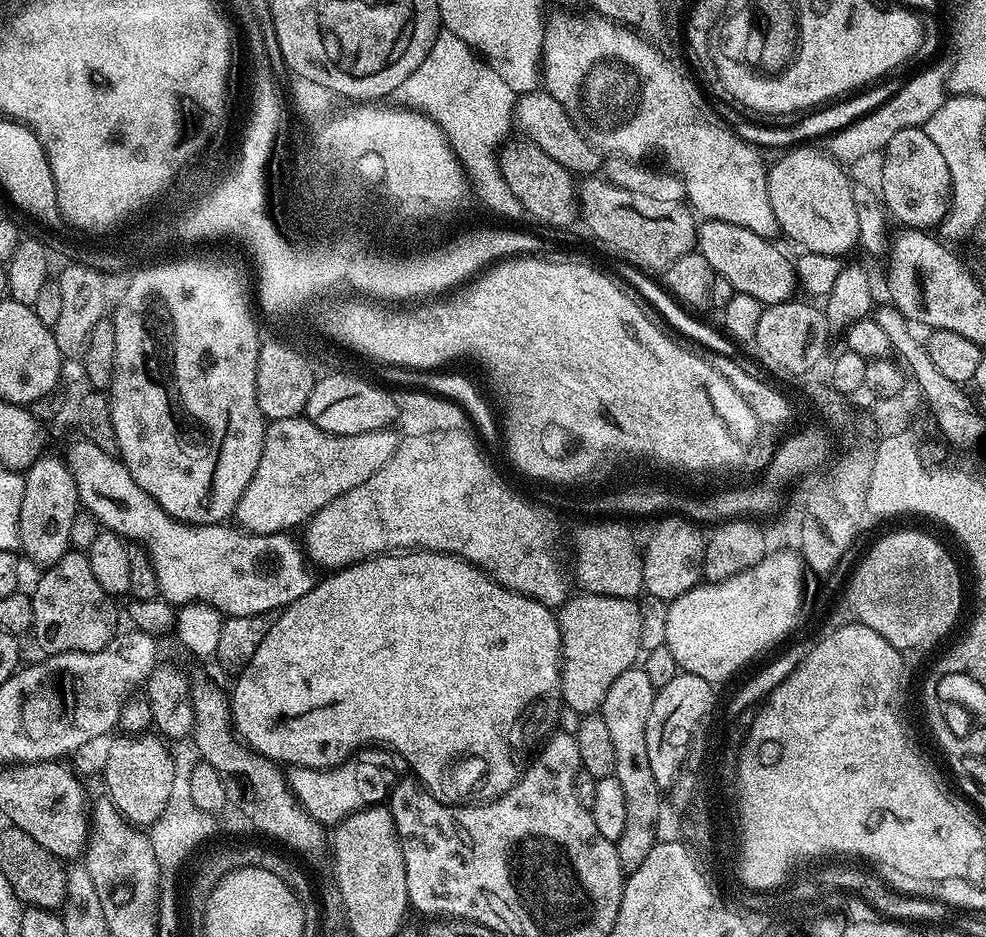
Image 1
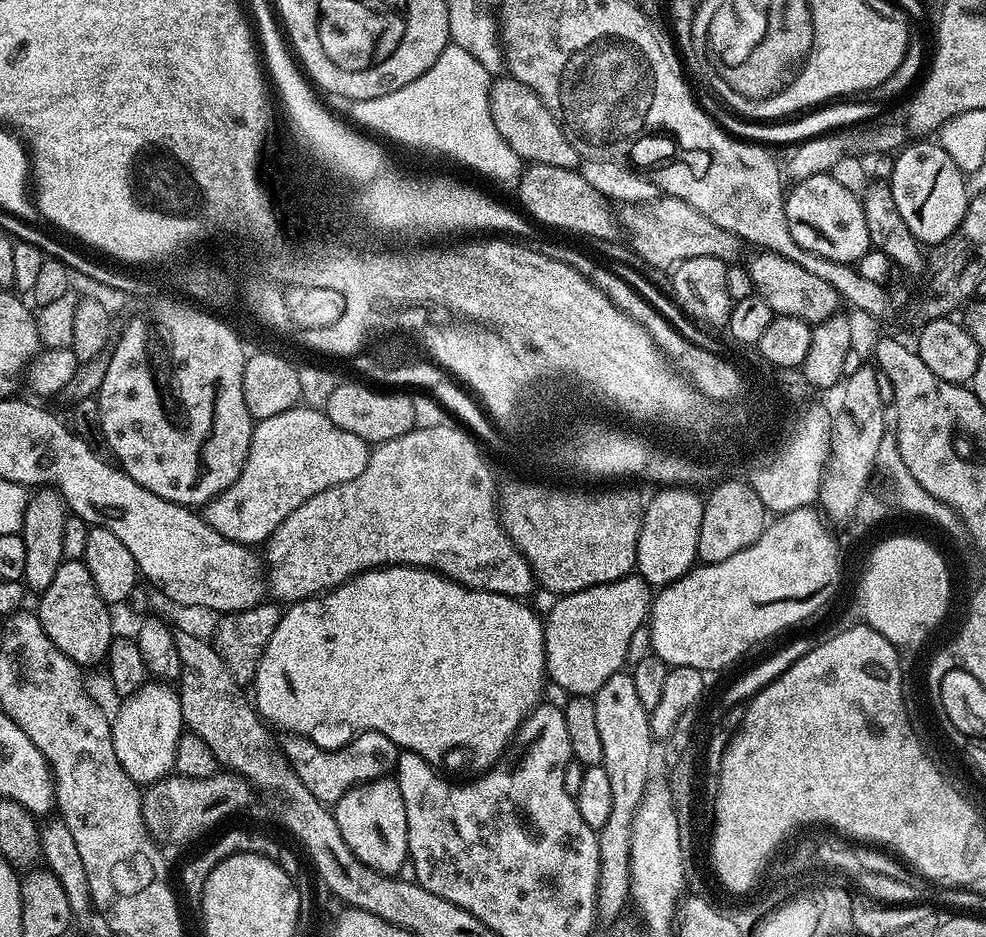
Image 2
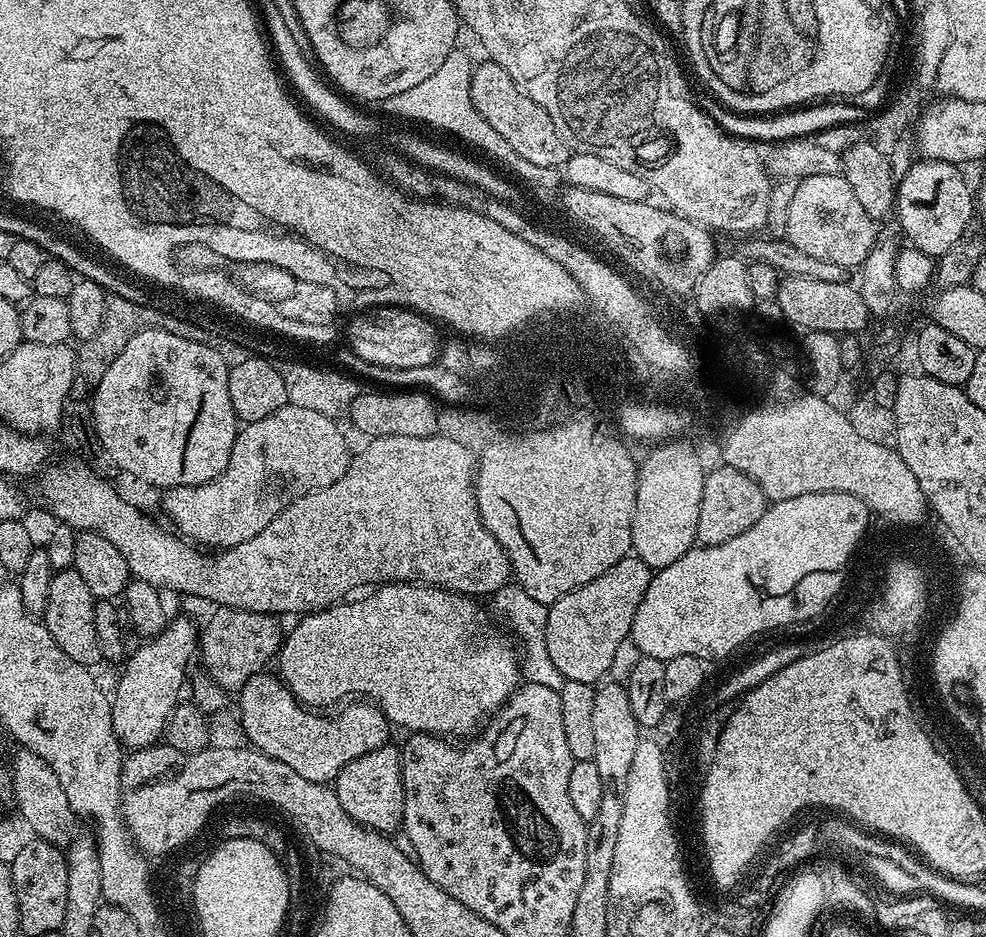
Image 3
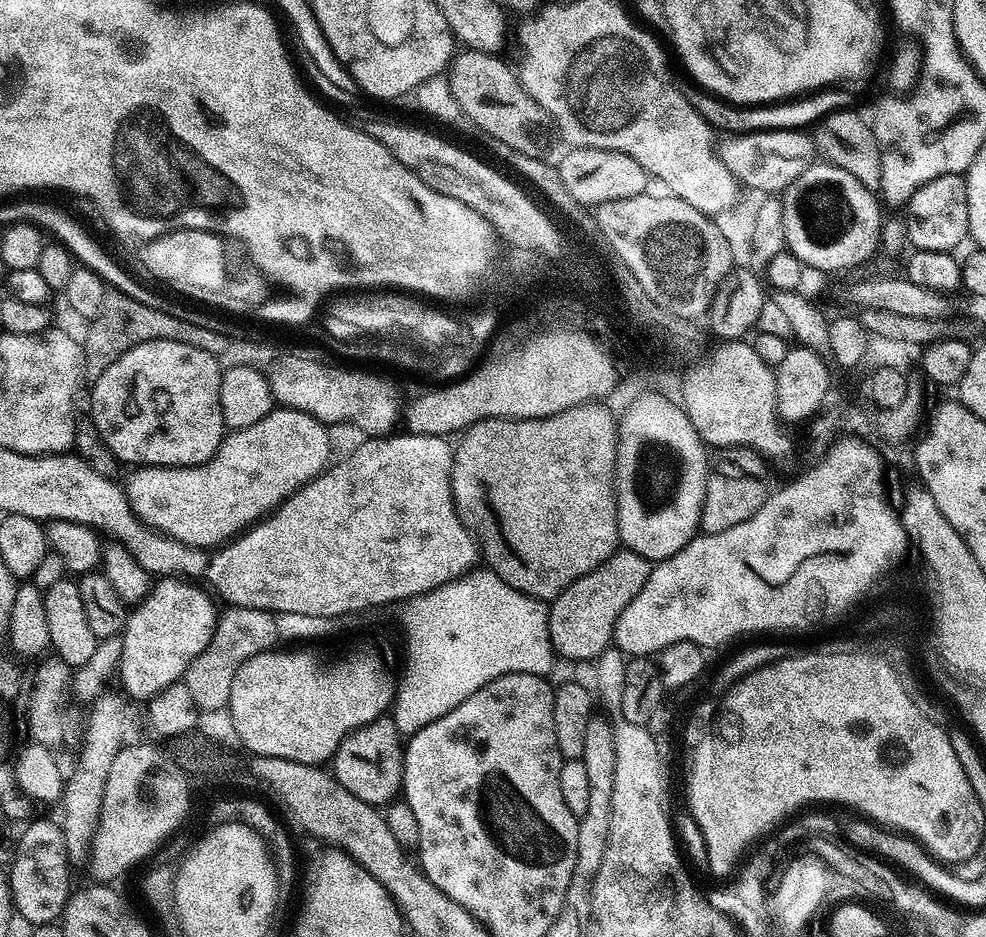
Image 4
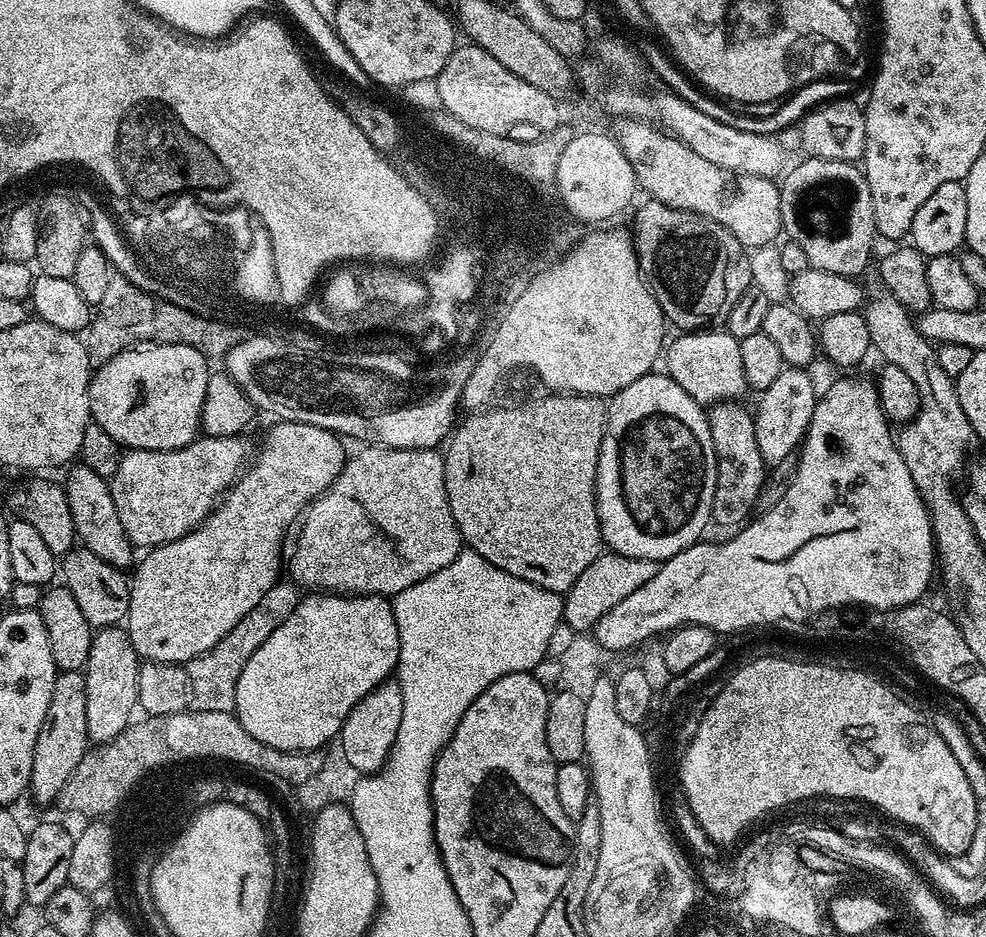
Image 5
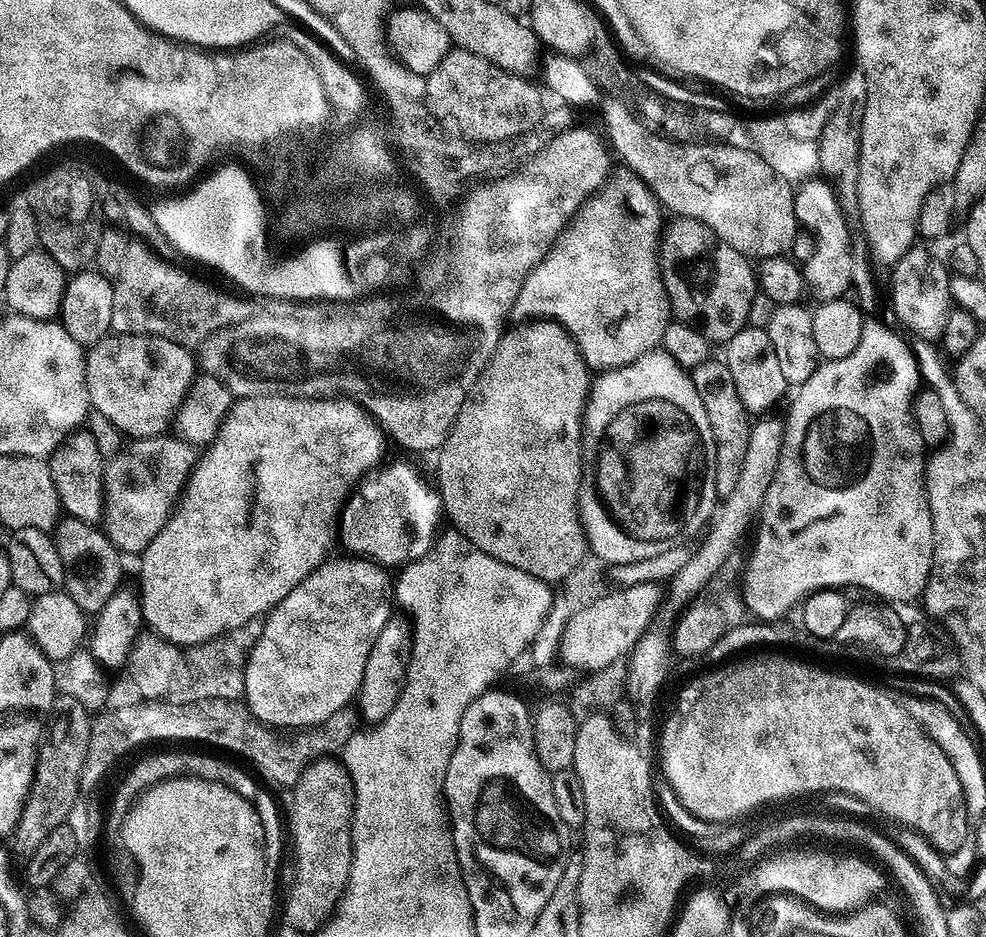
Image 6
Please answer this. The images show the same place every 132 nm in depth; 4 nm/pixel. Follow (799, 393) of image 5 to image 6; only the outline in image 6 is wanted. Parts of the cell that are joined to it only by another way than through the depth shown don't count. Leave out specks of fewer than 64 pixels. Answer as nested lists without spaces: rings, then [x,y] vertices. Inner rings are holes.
[[[772,414],[761,415],[753,423],[750,430],[750,442],[746,442],[746,458],[742,458],[742,475],[738,478],[733,493],[719,503],[706,531],[703,533],[702,539],[704,541],[701,542],[700,549],[689,555],[686,566],[682,566],[678,575],[671,581],[671,583],[673,582],[672,589],[669,592],[667,589],[666,592],[667,603],[669,600],[672,604],[684,606],[693,598],[699,597],[703,586],[713,577],[718,566],[734,556],[740,535],[751,524],[753,527],[766,498],[766,490],[770,490],[770,482],[774,482],[774,474],[778,470],[778,458],[782,454],[782,442],[784,441],[785,421],[781,417],[779,419],[770,415]]]

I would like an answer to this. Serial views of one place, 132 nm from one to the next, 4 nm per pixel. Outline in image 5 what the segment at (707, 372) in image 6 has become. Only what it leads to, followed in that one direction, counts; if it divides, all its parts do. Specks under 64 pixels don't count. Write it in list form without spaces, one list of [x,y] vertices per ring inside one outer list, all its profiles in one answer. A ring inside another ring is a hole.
[[[721,400],[711,405],[707,413],[710,438],[716,455],[712,520],[720,524],[743,525],[753,515],[752,507],[764,488],[766,465],[758,454],[757,438],[754,434],[756,421],[753,413],[749,409],[747,412],[736,400]]]

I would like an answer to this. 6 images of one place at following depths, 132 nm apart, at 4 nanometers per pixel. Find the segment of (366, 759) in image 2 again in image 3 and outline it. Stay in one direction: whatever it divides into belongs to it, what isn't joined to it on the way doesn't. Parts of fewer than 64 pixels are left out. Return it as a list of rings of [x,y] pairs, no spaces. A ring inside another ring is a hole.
[[[261,674],[250,678],[246,686],[238,693],[240,699],[240,724],[248,735],[247,743],[260,752],[264,752],[278,762],[284,762],[303,778],[311,782],[331,785],[343,768],[354,758],[362,758],[362,754],[370,754],[370,750],[378,750],[389,743],[390,725],[382,714],[382,710],[371,702],[348,702],[343,705],[344,713],[337,720],[331,720],[328,714],[317,714],[311,708],[305,708],[297,700],[292,691],[286,687],[279,675]]]

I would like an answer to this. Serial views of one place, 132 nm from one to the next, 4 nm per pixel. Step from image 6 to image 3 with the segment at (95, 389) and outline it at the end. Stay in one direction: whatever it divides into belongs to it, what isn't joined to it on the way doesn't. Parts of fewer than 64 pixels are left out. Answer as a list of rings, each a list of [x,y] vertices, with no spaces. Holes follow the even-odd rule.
[[[157,328],[134,334],[122,354],[110,362],[106,374],[102,374],[102,382],[98,382],[90,397],[98,444],[108,451],[109,458],[122,471],[159,490],[209,484],[228,469],[238,431],[234,406],[230,406],[228,370],[218,348],[211,343],[178,338],[178,334]]]

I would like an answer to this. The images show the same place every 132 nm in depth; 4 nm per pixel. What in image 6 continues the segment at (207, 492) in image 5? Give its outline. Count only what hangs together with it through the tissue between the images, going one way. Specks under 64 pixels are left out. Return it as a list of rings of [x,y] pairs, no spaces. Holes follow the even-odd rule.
[[[176,434],[152,436],[149,440],[132,440],[116,457],[104,465],[104,519],[103,531],[108,533],[108,541],[119,548],[121,553],[143,553],[146,546],[162,530],[173,508],[176,507],[188,483],[188,476],[198,461],[197,445],[180,439]]]

